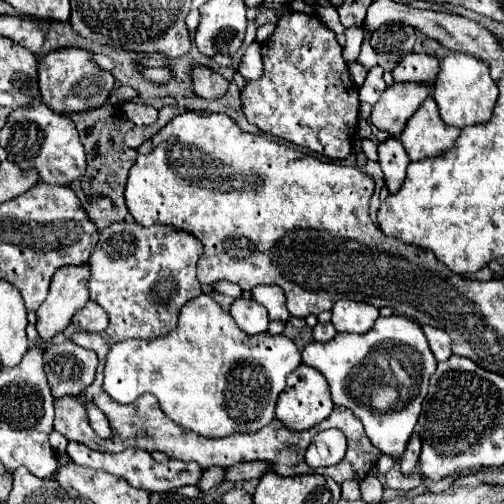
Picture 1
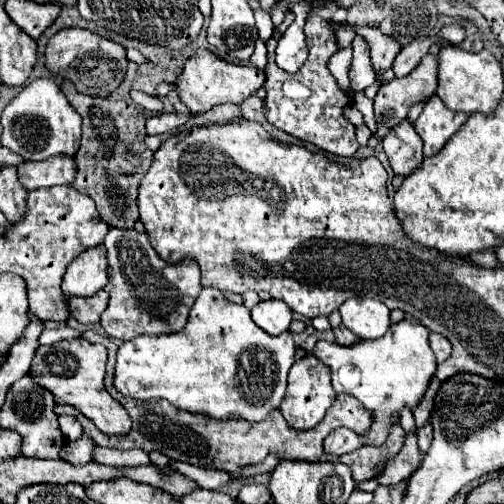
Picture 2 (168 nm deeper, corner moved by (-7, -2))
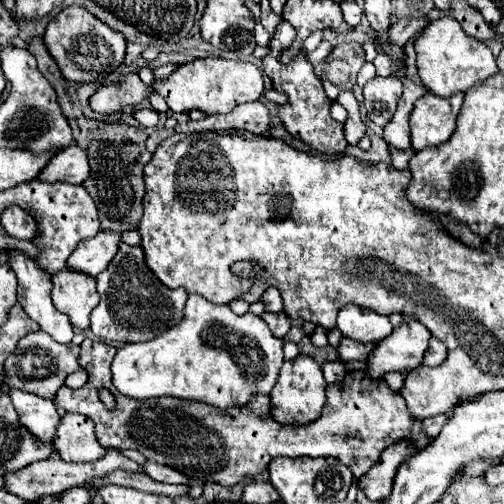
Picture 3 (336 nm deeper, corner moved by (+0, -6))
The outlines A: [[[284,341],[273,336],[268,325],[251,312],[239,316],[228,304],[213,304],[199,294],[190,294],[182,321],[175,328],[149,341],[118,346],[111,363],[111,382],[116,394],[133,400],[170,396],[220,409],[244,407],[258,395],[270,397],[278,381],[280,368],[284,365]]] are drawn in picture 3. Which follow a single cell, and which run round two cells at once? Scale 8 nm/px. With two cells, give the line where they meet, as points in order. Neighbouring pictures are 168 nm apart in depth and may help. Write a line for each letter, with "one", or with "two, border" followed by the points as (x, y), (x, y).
A: one

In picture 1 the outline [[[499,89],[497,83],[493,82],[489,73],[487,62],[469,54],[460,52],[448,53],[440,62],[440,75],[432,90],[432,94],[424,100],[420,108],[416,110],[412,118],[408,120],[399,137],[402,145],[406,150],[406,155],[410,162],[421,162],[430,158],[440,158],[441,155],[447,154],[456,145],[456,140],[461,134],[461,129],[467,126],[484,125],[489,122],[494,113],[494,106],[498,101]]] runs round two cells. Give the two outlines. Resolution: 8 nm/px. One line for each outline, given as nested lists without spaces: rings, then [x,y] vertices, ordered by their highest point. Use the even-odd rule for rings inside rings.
[[[451,52],[440,62],[440,75],[432,95],[444,125],[464,129],[490,121],[498,101],[499,89],[490,76],[487,62],[469,54]]]
[[[428,95],[399,137],[410,162],[440,158],[456,145],[461,129],[445,126],[433,95]]]

